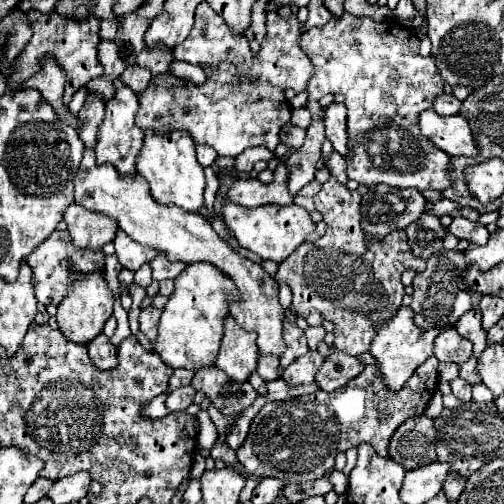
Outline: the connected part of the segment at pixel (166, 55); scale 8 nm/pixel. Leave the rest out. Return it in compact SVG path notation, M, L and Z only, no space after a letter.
M146 49L138 55L138 65L148 69L152 73L152 77L158 77L158 75L166 75L166 73L172 73L170 67L172 67L172 61L174 61L174 55L170 49Z

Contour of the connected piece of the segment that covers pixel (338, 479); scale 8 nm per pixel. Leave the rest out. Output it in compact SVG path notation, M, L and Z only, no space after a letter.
M332 471L332 473L330 473L330 481L332 481L332 487L334 487L334 491L336 491L338 495L346 493L348 477L346 477L344 473L340 473L340 471Z

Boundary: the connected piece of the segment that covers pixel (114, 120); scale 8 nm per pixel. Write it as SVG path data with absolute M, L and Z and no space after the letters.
M120 79L114 81L114 89L116 89L116 95L112 97L112 101L106 103L106 117L98 129L98 145L94 149L96 163L98 165L104 165L104 163L114 165L114 169L122 177L138 175L136 159L144 147L144 131L138 129L134 123L134 115L138 111L138 97Z

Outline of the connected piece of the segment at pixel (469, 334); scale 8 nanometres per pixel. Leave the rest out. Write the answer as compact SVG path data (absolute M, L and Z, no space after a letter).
M470 309L464 313L464 317L460 317L456 323L456 331L474 343L474 357L478 359L486 349L486 331L480 325L480 309Z

